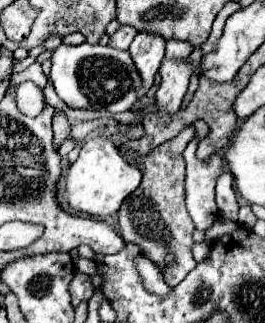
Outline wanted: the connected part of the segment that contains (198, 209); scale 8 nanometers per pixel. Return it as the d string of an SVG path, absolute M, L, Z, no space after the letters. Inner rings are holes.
M195 136L183 152L187 162L185 202L195 228L207 230L213 224L213 220L218 218L215 186L217 178L225 172L225 162L219 152L213 152L207 160L199 160L195 156L197 144L199 144L199 138Z

